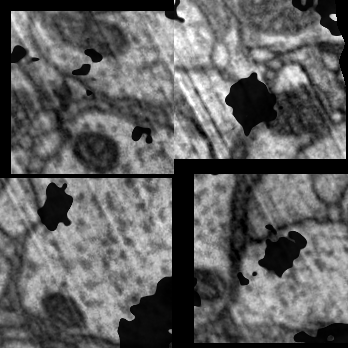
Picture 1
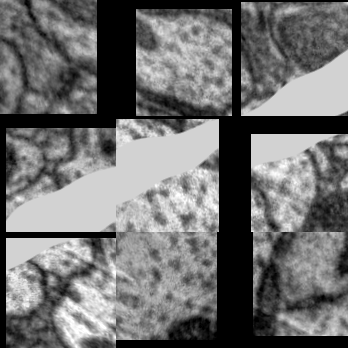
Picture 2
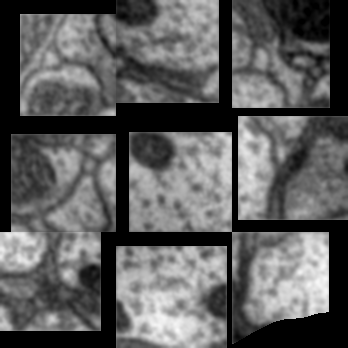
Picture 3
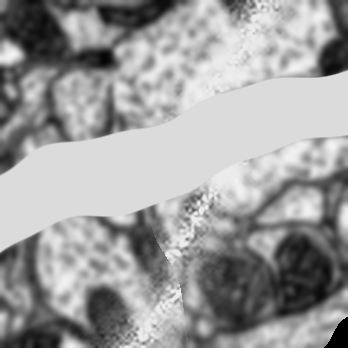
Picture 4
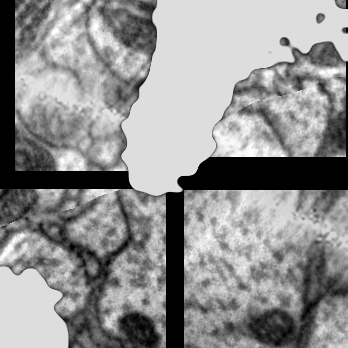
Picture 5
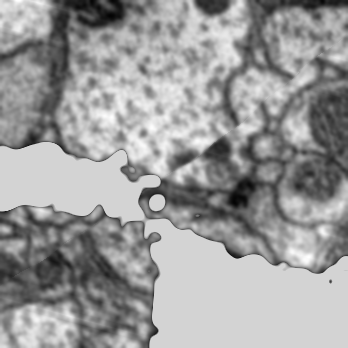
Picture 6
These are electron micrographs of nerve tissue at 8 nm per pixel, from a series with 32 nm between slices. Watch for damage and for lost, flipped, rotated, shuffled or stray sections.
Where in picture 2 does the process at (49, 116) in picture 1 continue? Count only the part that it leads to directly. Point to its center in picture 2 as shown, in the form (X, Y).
(35, 106)

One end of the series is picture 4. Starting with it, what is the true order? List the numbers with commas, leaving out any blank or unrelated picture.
4, 1, 3, 5, 6, 2

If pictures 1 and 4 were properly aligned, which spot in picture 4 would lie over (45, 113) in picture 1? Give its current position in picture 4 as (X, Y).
(203, 250)

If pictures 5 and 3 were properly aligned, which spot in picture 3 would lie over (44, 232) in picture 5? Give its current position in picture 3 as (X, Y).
(22, 223)

